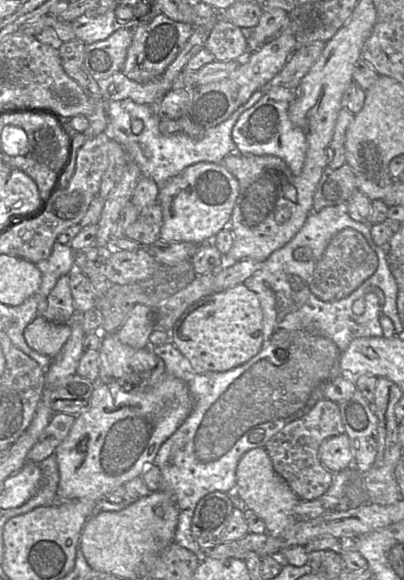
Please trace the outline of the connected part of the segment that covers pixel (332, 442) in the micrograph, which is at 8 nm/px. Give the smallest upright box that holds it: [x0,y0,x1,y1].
[319,433,354,473]

